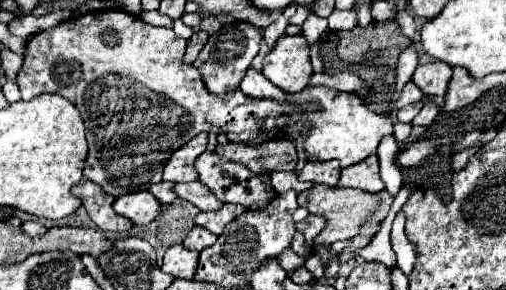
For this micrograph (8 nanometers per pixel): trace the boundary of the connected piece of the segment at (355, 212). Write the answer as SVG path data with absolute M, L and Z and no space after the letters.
M315 185L313 189L301 193L297 197L299 207L305 207L309 213L321 215L327 219L327 227L321 231L321 235L317 237L317 245L333 245L335 241L341 239L353 239L355 235L359 235L359 227L379 209L379 201L381 197L377 193L369 193L369 191L361 191L361 189L335 189L329 185Z

